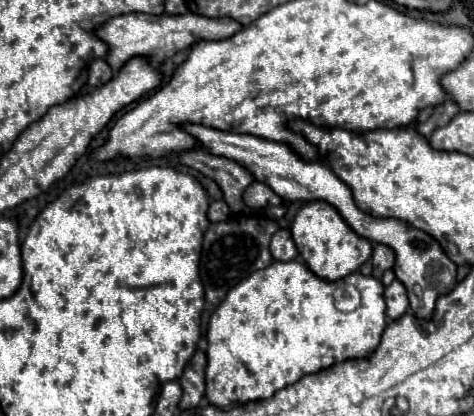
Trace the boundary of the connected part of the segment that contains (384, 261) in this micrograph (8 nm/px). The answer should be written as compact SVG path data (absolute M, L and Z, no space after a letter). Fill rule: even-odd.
M376 244L374 254L372 254L372 266L374 266L372 274L382 278L382 274L394 266L394 260L396 260L396 256L394 256L394 250L390 246Z

